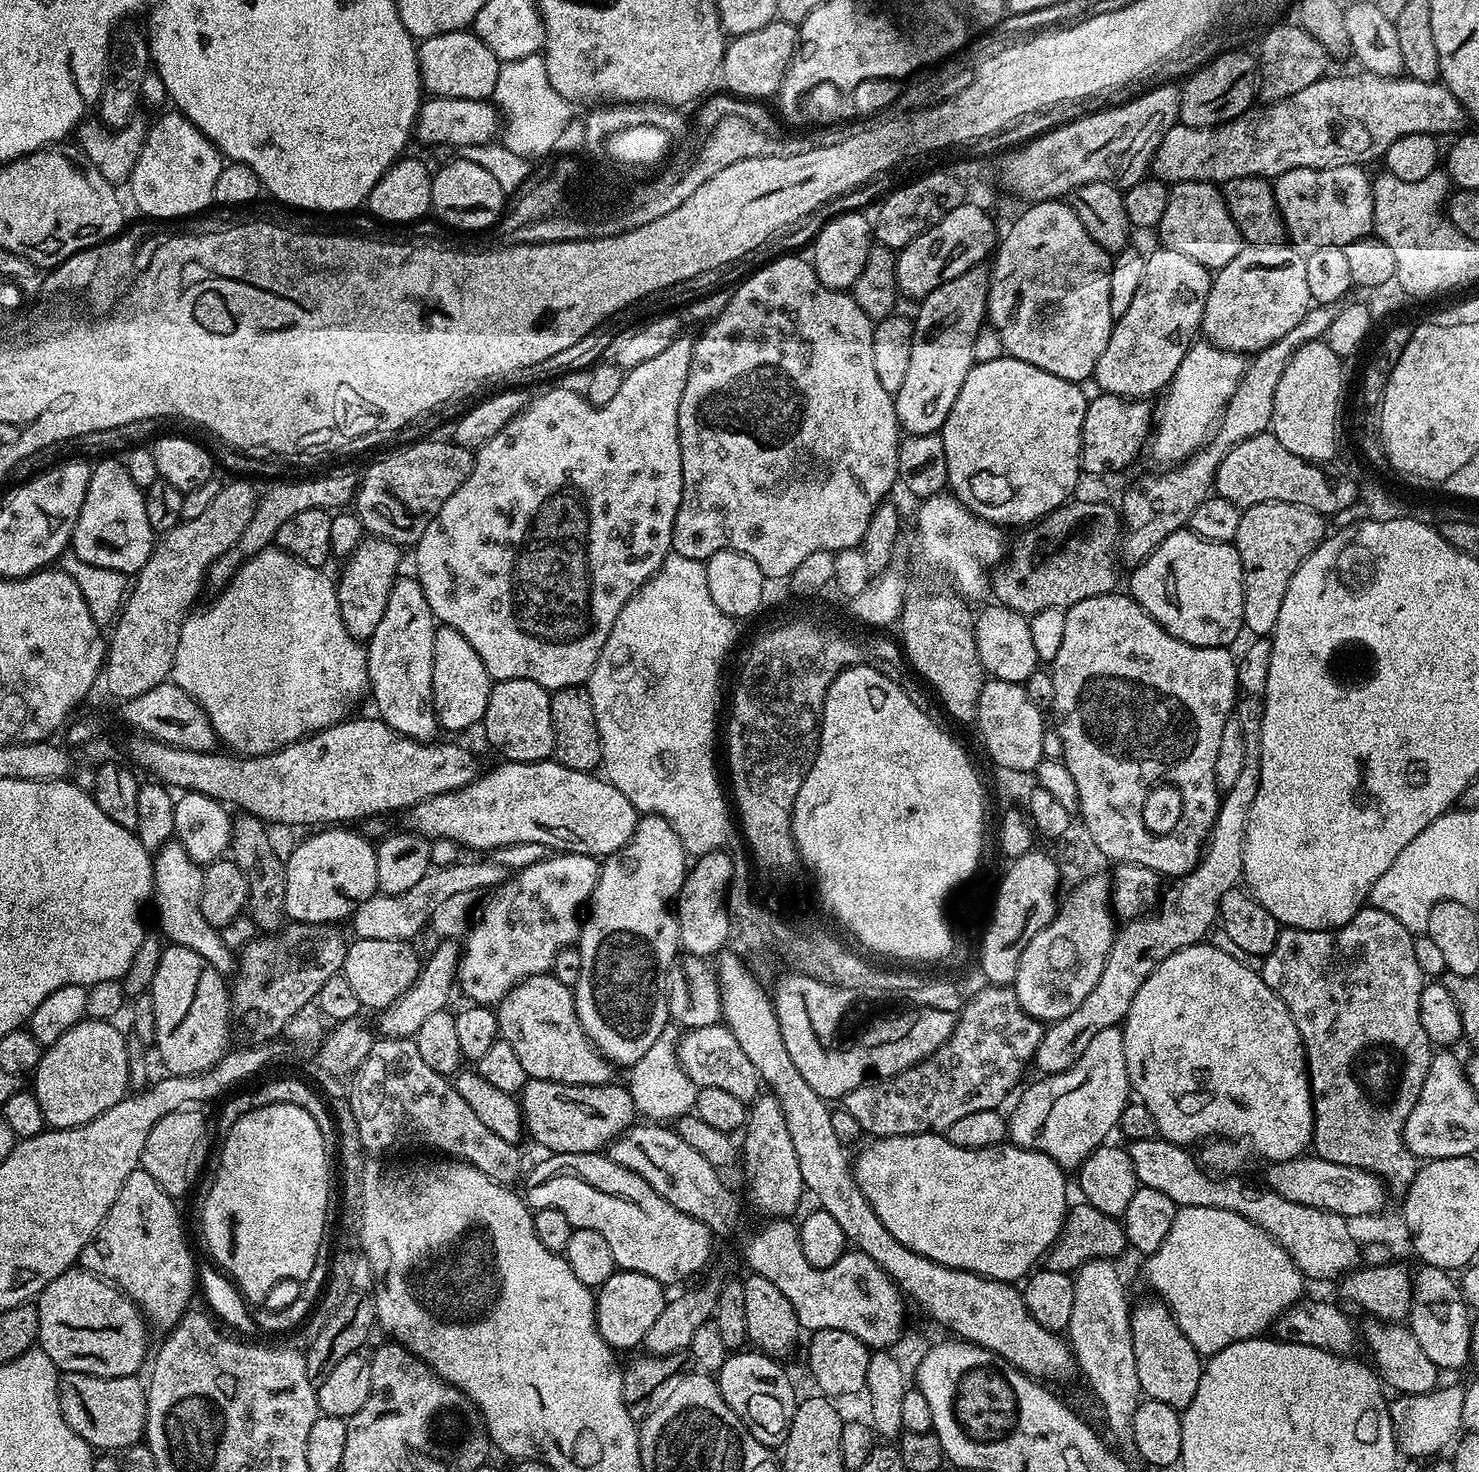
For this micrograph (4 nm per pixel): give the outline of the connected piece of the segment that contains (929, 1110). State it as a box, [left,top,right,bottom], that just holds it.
[842,986,1045,1138]

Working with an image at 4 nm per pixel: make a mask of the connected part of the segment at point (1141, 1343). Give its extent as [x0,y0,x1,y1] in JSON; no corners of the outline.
[1131,1298,1202,1410]

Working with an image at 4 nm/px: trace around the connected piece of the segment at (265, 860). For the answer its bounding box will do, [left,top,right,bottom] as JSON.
[229,813,286,934]

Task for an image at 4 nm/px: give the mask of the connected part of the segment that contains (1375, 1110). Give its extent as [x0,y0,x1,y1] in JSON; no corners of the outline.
[1258,906,1434,1194]

